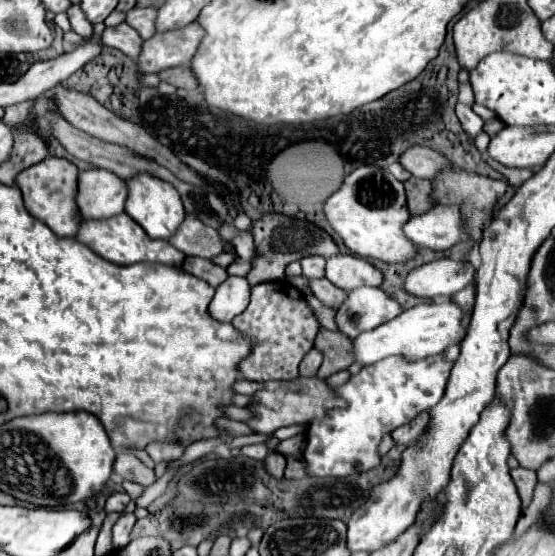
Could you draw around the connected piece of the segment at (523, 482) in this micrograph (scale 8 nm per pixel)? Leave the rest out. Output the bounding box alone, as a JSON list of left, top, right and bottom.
[511,466,537,508]

